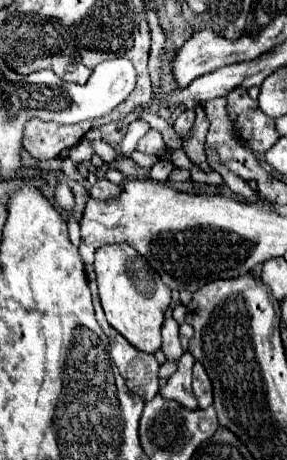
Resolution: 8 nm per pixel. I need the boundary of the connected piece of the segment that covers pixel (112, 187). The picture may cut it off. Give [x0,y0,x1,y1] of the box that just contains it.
[91,179,123,201]

